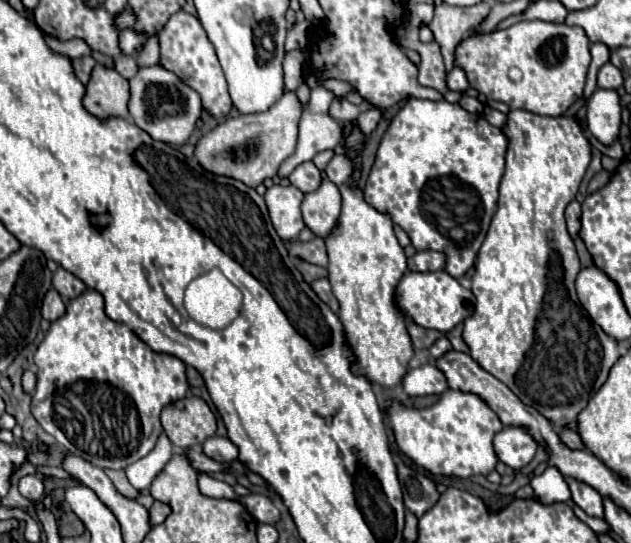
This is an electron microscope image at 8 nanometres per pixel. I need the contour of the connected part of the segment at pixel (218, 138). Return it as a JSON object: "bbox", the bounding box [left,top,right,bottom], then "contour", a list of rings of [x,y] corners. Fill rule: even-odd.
{"bbox":[194,91,302,189],"contour":[[[286,91],[268,111],[226,119],[222,125],[200,137],[194,149],[194,159],[202,169],[208,169],[208,173],[232,177],[256,189],[266,179],[274,179],[280,163],[294,153],[300,115],[302,103],[298,95],[294,91]]]}

